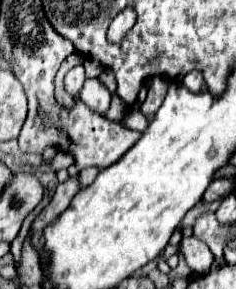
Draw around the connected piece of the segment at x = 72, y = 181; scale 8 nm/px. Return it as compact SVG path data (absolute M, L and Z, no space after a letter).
M70 175L64 183L58 183L50 205L34 221L34 237L32 237L34 249L40 249L40 229L44 229L44 225L48 225L48 221L52 221L52 217L56 217L56 213L62 213L70 205L70 201L78 193L78 189L80 189L80 177L78 175Z

